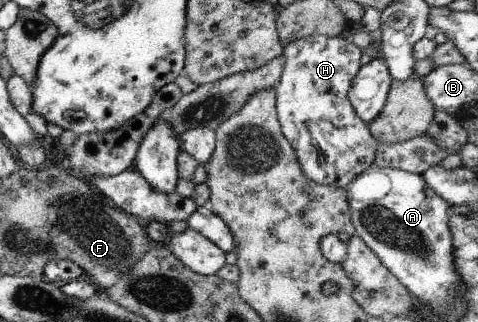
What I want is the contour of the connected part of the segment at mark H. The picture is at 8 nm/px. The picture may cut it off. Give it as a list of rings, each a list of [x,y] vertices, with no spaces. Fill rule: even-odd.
[[[308,35],[306,37],[301,37],[298,39],[293,39],[289,43],[282,46],[281,50],[284,65],[282,73],[280,74],[279,80],[273,87],[275,91],[275,110],[277,113],[277,120],[280,124],[281,134],[286,138],[287,144],[290,144],[296,159],[298,160],[299,166],[301,167],[301,172],[310,181],[320,185],[334,185],[335,187],[345,188],[356,176],[359,176],[366,168],[372,165],[375,151],[378,146],[376,138],[370,135],[368,128],[364,125],[355,115],[352,106],[348,103],[347,93],[350,89],[351,81],[354,79],[356,72],[360,69],[360,57],[361,49],[354,46],[350,40],[347,41],[345,35],[338,37],[326,37],[323,35]]]

